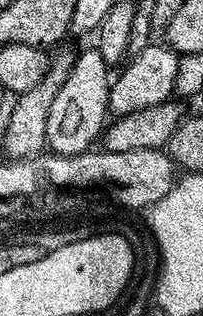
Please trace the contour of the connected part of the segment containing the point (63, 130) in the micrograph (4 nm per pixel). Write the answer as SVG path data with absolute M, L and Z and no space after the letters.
M99 49L84 51L73 59L66 82L58 90L47 117L45 143L55 154L82 154L89 149L103 133L108 118L110 68L102 59Z

